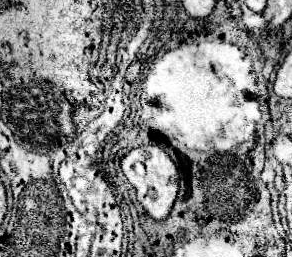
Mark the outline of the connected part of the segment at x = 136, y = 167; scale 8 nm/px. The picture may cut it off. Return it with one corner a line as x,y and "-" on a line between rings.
140,145
140,147
130,149
120,159
120,167
126,179
130,181
130,185
136,189
136,197
140,205
144,207
144,211
152,219
158,219
158,221
166,219
178,193
178,167
170,159
170,155
160,145

